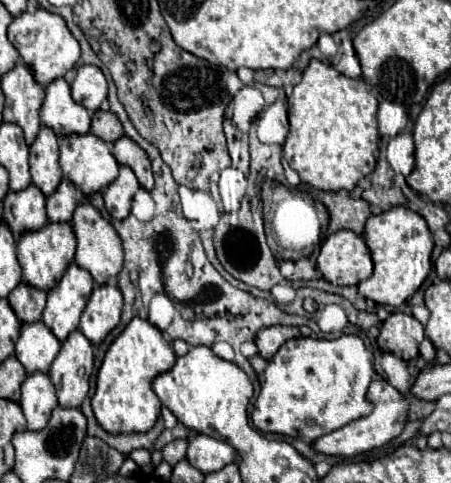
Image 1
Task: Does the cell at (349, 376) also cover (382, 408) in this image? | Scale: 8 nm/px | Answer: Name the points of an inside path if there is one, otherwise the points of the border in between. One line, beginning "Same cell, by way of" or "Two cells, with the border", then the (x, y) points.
Two cells, with the border (311, 445), (317, 438), (330, 434), (350, 424), (353, 420), (364, 418), (372, 412), (372, 404), (366, 399), (366, 393), (371, 382), (376, 377)

